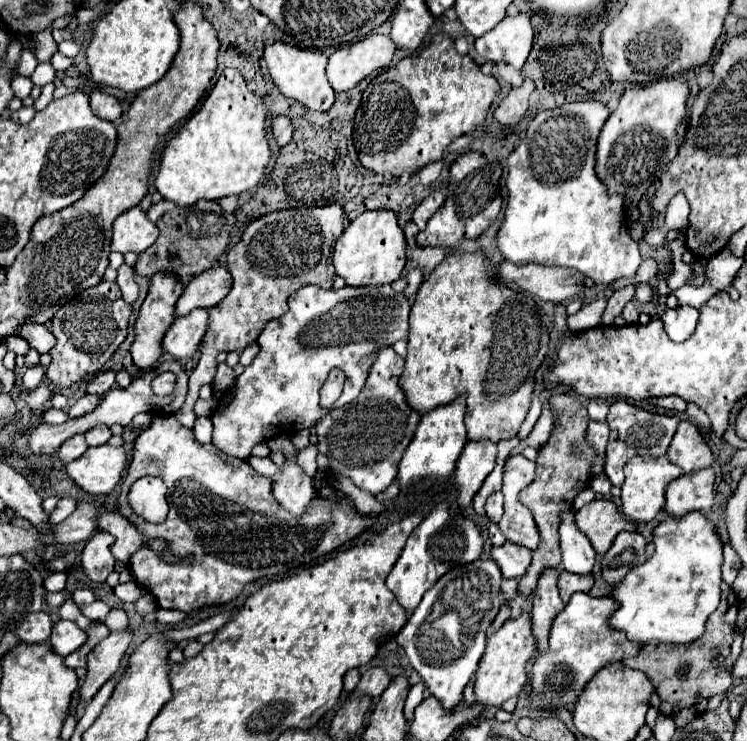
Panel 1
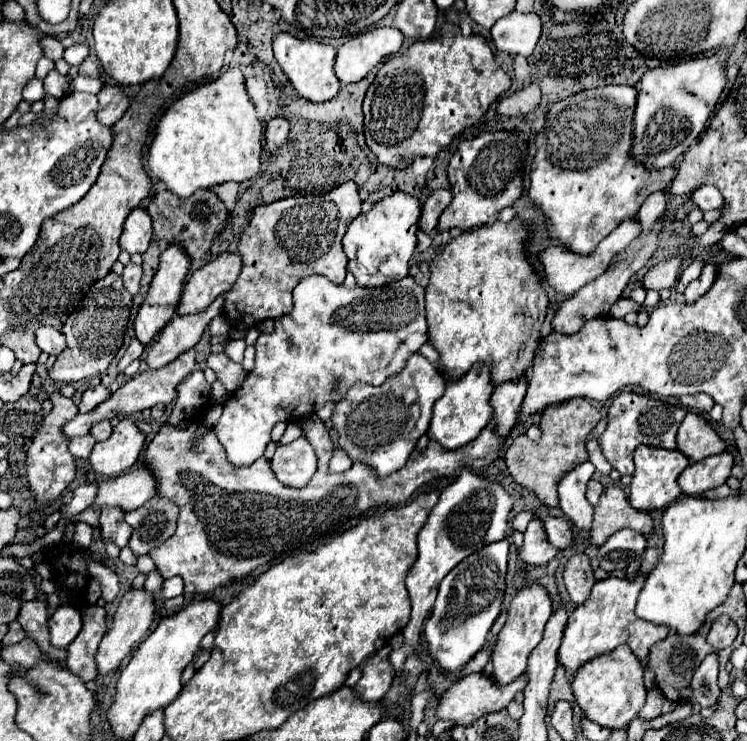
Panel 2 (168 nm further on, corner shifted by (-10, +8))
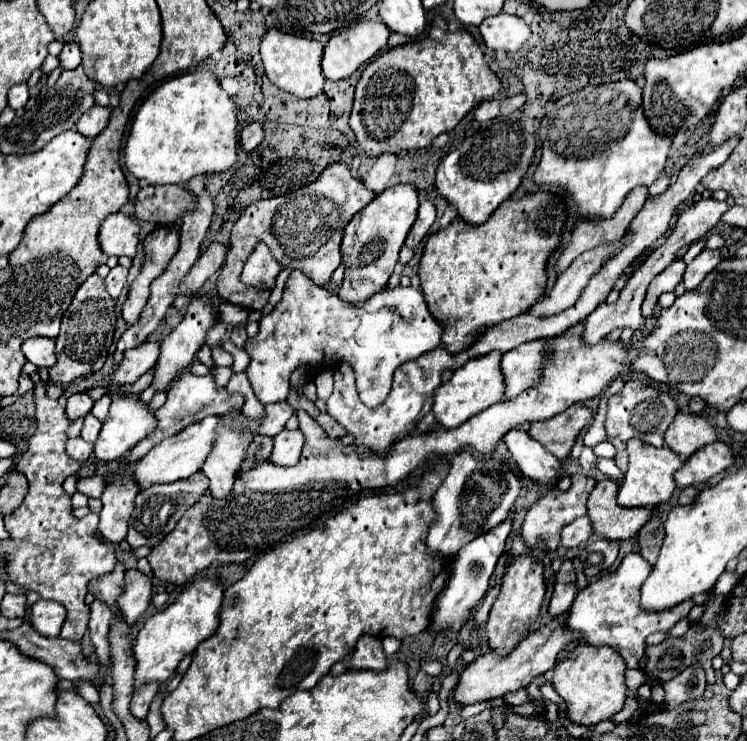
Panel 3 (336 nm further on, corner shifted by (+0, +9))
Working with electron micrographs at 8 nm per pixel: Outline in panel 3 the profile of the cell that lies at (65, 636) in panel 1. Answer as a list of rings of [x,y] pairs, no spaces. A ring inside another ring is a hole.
[[[39,600],[31,606],[31,626],[43,636],[59,636],[65,622],[65,608],[53,600]]]

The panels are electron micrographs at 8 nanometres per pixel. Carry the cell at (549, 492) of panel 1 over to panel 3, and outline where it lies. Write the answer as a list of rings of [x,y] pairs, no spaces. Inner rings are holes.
[[[573,404],[565,412],[549,420],[531,422],[529,436],[541,442],[541,446],[545,446],[545,450],[555,454],[557,460],[565,460],[579,432],[585,426],[589,426],[589,420],[591,420],[591,410],[585,408],[583,404]]]

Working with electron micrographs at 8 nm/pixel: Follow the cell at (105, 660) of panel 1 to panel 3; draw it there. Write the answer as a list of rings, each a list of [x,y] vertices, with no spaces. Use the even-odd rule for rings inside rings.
[[[127,570],[125,572],[125,586],[123,594],[117,598],[117,610],[119,616],[133,626],[137,618],[147,610],[153,596],[153,584],[151,578],[143,576],[139,570]]]

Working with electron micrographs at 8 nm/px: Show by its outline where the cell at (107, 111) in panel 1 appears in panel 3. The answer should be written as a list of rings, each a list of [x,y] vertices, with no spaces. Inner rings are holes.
[[[91,106],[77,122],[77,130],[87,136],[87,138],[95,138],[109,122],[109,116],[111,116],[111,106]]]

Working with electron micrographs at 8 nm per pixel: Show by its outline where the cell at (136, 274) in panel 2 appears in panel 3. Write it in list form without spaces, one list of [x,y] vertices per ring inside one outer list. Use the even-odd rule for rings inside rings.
[[[115,266],[115,268],[111,268],[109,276],[105,278],[105,282],[107,282],[107,290],[109,290],[109,294],[111,294],[115,300],[119,298],[121,290],[123,290],[123,286],[125,286],[125,282],[127,282],[127,274],[129,274],[127,268],[123,268],[123,266]]]

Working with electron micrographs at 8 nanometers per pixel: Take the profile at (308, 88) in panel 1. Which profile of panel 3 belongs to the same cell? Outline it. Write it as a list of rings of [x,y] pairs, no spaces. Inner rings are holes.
[[[269,30],[261,40],[261,60],[269,80],[297,98],[313,98],[323,90],[325,76],[321,72],[323,46],[310,37],[291,36],[279,30]]]

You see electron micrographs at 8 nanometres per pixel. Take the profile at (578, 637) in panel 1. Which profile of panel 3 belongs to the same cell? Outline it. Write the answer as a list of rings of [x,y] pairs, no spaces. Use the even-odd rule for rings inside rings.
[[[627,554],[615,572],[605,574],[603,578],[591,582],[577,594],[567,614],[565,626],[573,632],[581,632],[583,644],[611,646],[625,658],[627,668],[639,668],[639,662],[645,656],[643,650],[647,636],[653,632],[671,630],[693,608],[693,602],[689,600],[689,602],[681,602],[679,606],[673,606],[673,610],[643,612],[639,608],[639,588],[649,576],[649,572],[651,572],[649,562],[645,562],[639,554]]]

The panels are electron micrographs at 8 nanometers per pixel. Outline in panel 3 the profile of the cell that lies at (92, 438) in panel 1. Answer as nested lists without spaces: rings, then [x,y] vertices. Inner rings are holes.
[[[87,414],[87,416],[85,416],[83,430],[81,430],[81,438],[87,440],[87,442],[95,442],[99,430],[101,430],[101,422],[99,422],[93,414]]]

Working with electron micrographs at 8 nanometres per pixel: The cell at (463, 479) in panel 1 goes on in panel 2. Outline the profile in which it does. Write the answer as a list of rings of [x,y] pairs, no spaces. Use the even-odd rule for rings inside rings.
[[[527,375],[523,379],[507,381],[495,387],[491,405],[493,405],[493,419],[497,421],[499,435],[507,435],[513,429],[525,391],[527,391]]]

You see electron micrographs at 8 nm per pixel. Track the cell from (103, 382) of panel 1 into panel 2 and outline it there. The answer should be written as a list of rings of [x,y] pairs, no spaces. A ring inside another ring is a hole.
[[[133,339],[133,341],[131,341],[131,345],[129,345],[129,349],[125,351],[123,359],[119,361],[119,373],[123,373],[123,369],[125,369],[133,359],[139,359],[139,357],[141,357],[141,353],[143,353],[143,349],[145,349],[145,345],[141,345],[141,341],[139,341],[139,339]]]

